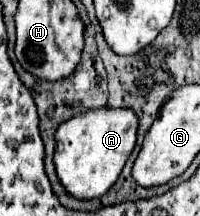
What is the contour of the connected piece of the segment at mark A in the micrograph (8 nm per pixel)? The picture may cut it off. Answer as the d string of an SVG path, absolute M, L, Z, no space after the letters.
M100 108L76 114L56 130L54 164L62 186L70 196L92 200L104 196L118 180L136 146L138 120L130 108Z

